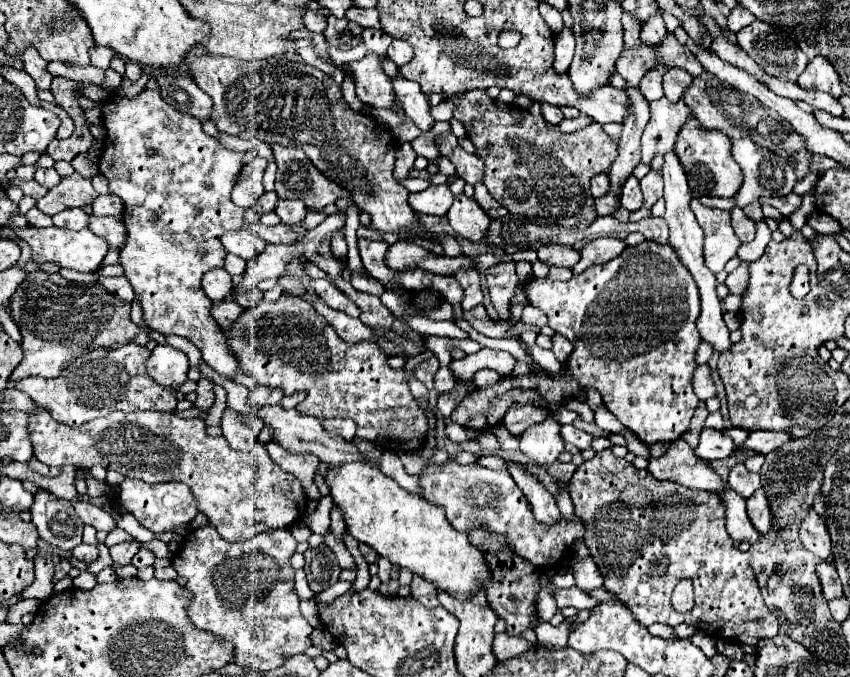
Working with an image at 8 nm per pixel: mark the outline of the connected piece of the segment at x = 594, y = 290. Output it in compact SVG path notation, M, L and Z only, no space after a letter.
M662 244L662 272L656 272L654 278L646 276L652 270L650 262L652 262L650 252L628 248L618 258L606 264L592 266L586 272L572 276L568 282L552 282L550 278L528 280L524 284L528 304L540 308L548 317L548 325L574 344L574 352L570 354L568 364L562 370L562 376L532 372L524 378L518 376L502 378L492 388L478 388L470 392L462 400L462 404L452 412L450 416L452 422L464 428L488 430L494 424L502 422L506 410L514 402L556 410L564 404L566 398L574 396L576 392L594 388L602 394L604 406L644 444L656 444L656 442L668 444L678 440L688 430L690 418L698 406L698 398L690 388L690 376L696 368L694 354L700 344L700 336L696 330L700 296L694 278L690 276L688 268L678 260L678 254L670 244Z

